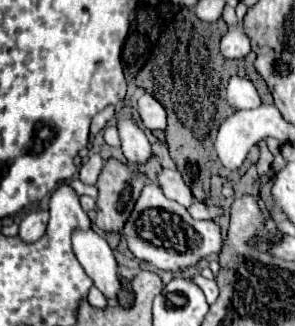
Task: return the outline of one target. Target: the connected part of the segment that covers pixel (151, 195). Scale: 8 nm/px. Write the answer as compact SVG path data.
M152 180L146 182L142 188L142 194L122 230L128 248L138 260L150 262L160 270L184 270L188 266L194 266L200 258L206 258L210 254L218 254L222 246L222 234L220 226L212 220L194 220L188 210L174 200L168 200L160 186Z

